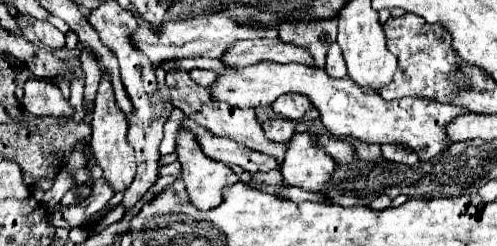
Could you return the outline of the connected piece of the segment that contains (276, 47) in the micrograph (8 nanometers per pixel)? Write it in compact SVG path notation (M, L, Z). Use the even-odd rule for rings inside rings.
M255 38L255 40L237 40L233 42L227 52L221 56L221 62L225 66L249 66L261 60L269 60L275 64L289 64L289 62L297 62L297 64L305 64L305 66L313 66L313 58L307 50L299 48L299 46L291 46L291 44L283 44L281 40L273 38Z

